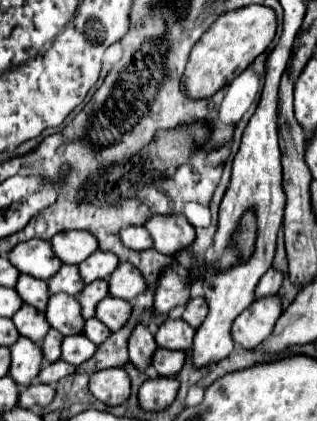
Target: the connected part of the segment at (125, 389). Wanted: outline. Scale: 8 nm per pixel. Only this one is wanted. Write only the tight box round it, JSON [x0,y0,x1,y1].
[90,369,130,405]

